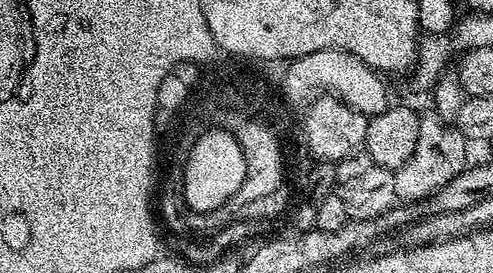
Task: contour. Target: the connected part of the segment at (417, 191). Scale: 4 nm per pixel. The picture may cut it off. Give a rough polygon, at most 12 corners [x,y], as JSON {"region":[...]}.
{"region":[[421,110],[414,152],[394,171],[404,203],[427,200],[467,168],[470,143]]}

